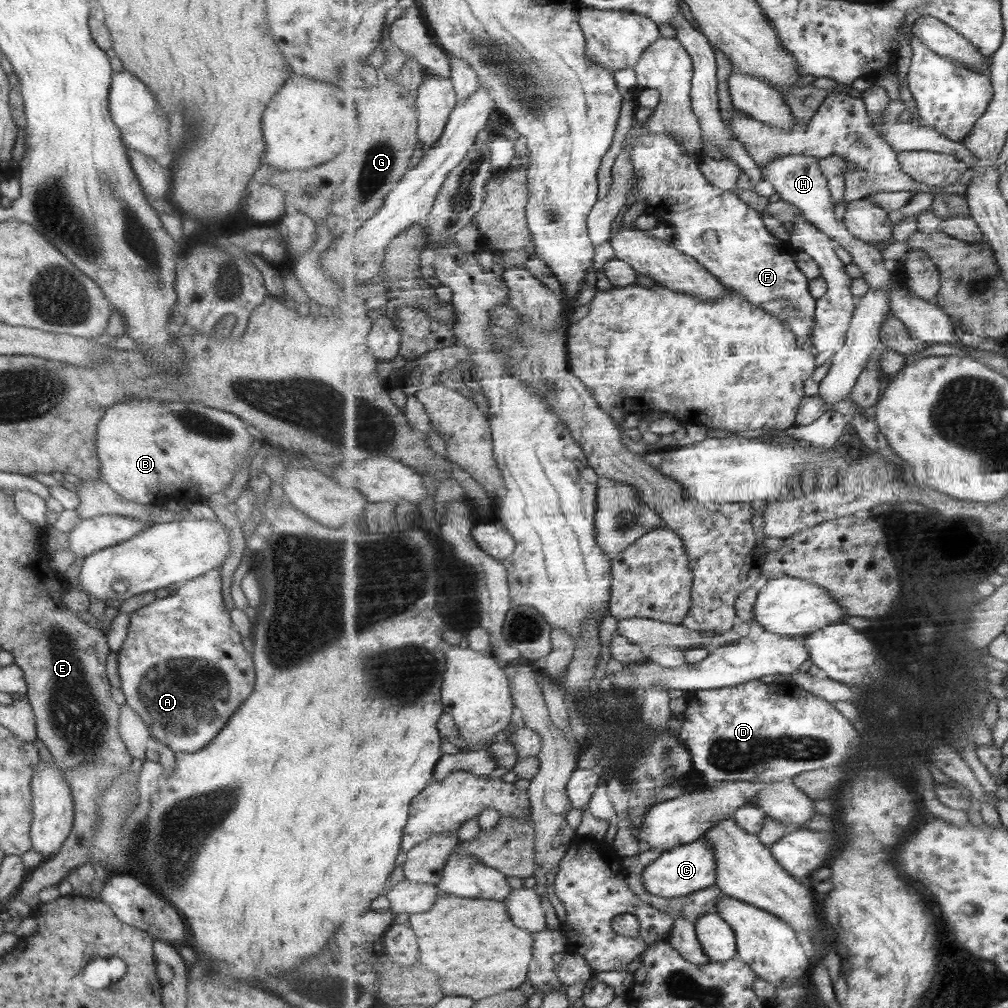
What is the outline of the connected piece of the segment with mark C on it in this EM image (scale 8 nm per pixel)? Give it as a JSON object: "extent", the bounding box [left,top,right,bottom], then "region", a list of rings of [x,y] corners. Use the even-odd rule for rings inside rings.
{"extent":[642,838,718,898],"region":[[[703,838],[688,845],[663,851],[657,860],[647,865],[642,872],[642,884],[644,889],[661,898],[688,897],[698,890],[713,887],[718,880],[716,869],[716,854],[713,854],[712,846]]]}

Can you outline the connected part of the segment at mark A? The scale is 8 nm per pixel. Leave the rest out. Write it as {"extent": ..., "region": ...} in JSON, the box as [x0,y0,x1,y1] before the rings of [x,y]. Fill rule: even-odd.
{"extent":[118,566,254,753],"region":[[[220,566],[213,568],[201,574],[201,576],[192,578],[187,582],[182,583],[177,591],[173,595],[167,595],[164,598],[153,599],[153,602],[134,610],[129,615],[129,623],[127,626],[127,633],[122,645],[118,651],[118,678],[119,689],[125,696],[125,704],[143,720],[143,724],[149,729],[150,736],[154,736],[156,739],[165,744],[169,750],[175,753],[193,753],[197,750],[205,748],[209,742],[213,741],[213,737],[225,727],[225,724],[229,721],[229,718],[235,713],[235,710],[251,695],[254,688],[254,664],[251,658],[251,654],[247,653],[241,645],[240,634],[232,627],[230,616],[227,609],[223,605],[223,599],[221,599],[221,585],[222,580],[219,576]]]}

